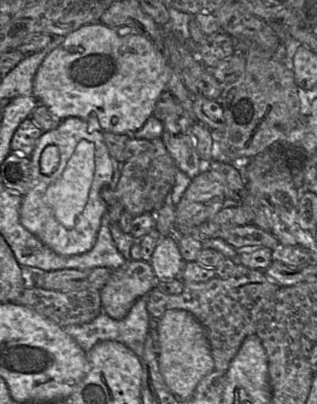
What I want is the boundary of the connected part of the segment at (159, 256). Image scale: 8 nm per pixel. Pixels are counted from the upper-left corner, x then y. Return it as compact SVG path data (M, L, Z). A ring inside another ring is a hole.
M173 235L161 238L153 251L150 264L158 280L180 278L184 260Z

